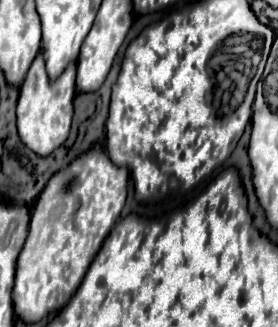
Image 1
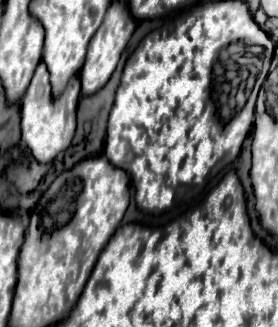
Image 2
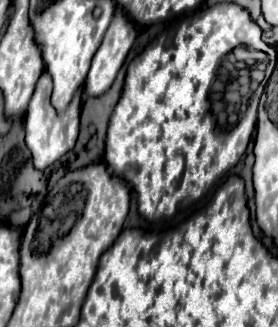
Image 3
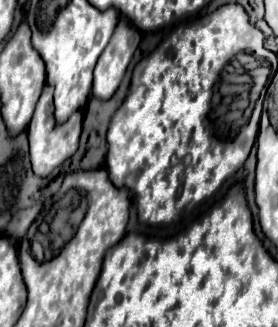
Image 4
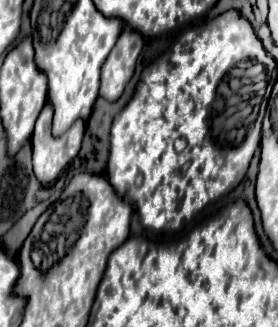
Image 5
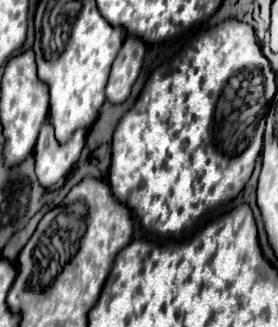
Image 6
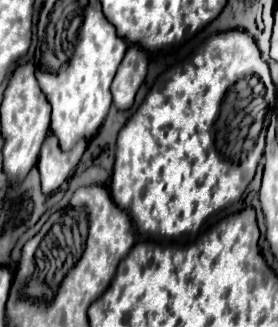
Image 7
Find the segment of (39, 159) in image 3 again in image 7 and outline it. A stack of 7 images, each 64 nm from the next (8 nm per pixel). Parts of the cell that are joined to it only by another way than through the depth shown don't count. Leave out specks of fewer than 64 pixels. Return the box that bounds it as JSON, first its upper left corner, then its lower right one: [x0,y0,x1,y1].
[38,130,88,194]

